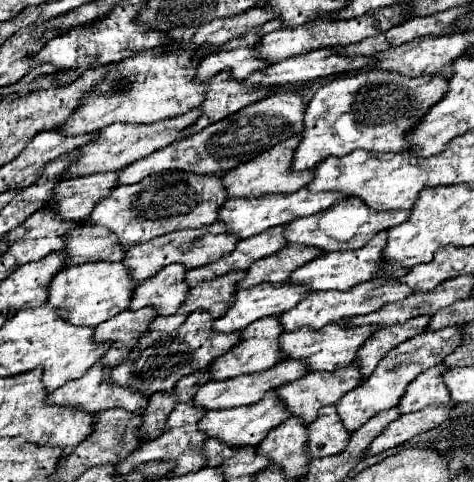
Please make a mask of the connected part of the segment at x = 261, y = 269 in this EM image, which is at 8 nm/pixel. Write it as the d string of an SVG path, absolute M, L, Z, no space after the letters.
M289 244L275 256L267 256L265 260L257 260L255 264L251 264L251 268L247 270L247 278L239 284L239 288L251 288L263 282L285 282L295 268L301 268L303 264L315 260L319 254L321 252L317 248L305 244Z

